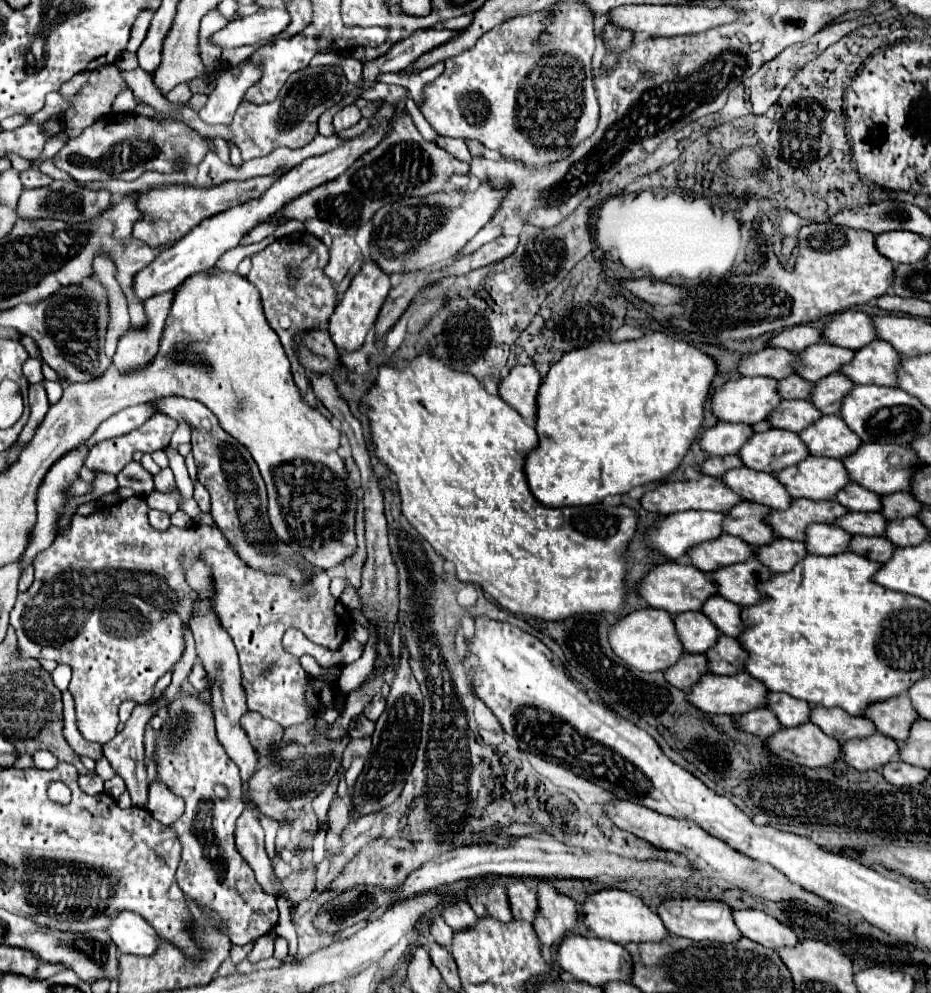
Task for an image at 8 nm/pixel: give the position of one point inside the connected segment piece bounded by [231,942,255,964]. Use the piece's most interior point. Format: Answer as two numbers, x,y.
238,953

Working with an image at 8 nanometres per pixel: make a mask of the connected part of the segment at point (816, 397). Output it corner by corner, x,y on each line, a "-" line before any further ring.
839,372
831,374
815,384
811,402
823,414
839,414
839,404
843,402
843,396
847,396
847,392
851,388
855,388
855,384
851,384
851,380
847,380
845,376
839,376

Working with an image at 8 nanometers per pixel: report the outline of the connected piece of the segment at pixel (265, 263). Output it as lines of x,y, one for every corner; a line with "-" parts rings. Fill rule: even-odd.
293,232
269,244
265,250
251,256
253,268
249,272
249,280
259,288
265,318
271,328
281,338
283,350
291,362
291,374
301,392
309,388
309,370
299,364
299,356
295,356
295,332
307,332
307,328
321,328
333,314
339,296
329,276
325,274
325,264
329,260
329,250
321,244
319,238
307,232
-
287,268
295,268
295,280
287,276

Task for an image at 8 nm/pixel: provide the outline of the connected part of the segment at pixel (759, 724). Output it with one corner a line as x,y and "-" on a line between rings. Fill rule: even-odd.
759,708
755,712
747,712
739,716
739,728
755,736
769,738
781,728
781,724
775,720
775,714
769,708

